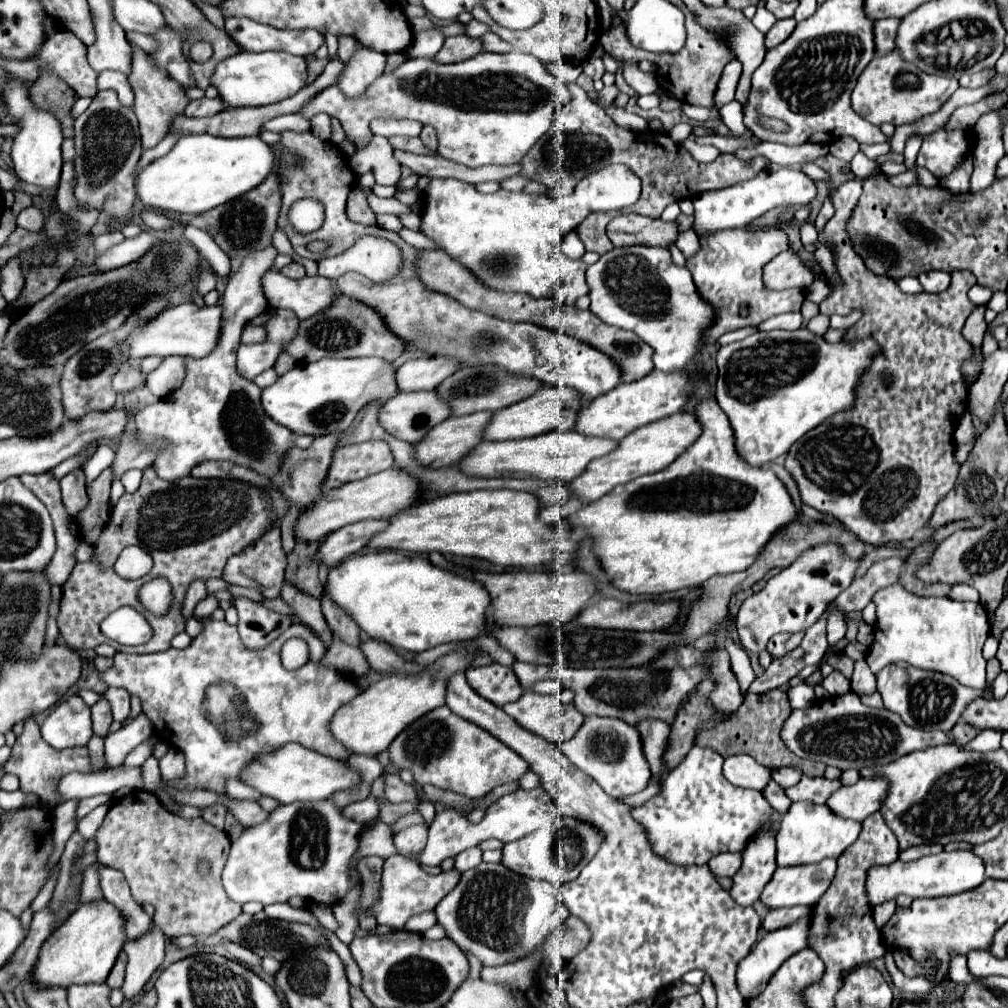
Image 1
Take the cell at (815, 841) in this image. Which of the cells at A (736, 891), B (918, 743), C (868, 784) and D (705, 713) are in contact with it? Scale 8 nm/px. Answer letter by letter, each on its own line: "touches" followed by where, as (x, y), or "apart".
A: touches (775, 850)
B: apart
C: touches (841, 815)
D: apart

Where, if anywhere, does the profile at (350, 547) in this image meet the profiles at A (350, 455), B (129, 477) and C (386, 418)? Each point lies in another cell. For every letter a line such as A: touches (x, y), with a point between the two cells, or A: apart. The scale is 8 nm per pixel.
A: apart
B: apart
C: apart

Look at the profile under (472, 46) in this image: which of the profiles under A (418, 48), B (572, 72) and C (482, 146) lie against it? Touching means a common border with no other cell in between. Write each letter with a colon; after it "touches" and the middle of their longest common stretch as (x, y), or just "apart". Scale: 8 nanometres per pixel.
A: touches (440, 48)
B: apart
C: touches (456, 61)

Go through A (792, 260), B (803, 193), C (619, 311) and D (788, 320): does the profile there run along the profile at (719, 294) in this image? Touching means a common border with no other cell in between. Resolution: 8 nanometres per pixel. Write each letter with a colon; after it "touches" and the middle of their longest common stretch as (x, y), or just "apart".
A: touches (777, 289)
B: touches (722, 229)
C: touches (704, 299)
D: touches (777, 315)

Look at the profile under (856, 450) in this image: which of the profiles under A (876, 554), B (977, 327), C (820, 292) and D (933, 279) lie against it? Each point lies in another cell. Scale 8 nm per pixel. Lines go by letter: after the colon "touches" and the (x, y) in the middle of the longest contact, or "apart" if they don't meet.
A: touches (879, 546)
B: touches (962, 328)
C: touches (828, 294)
D: touches (941, 291)

